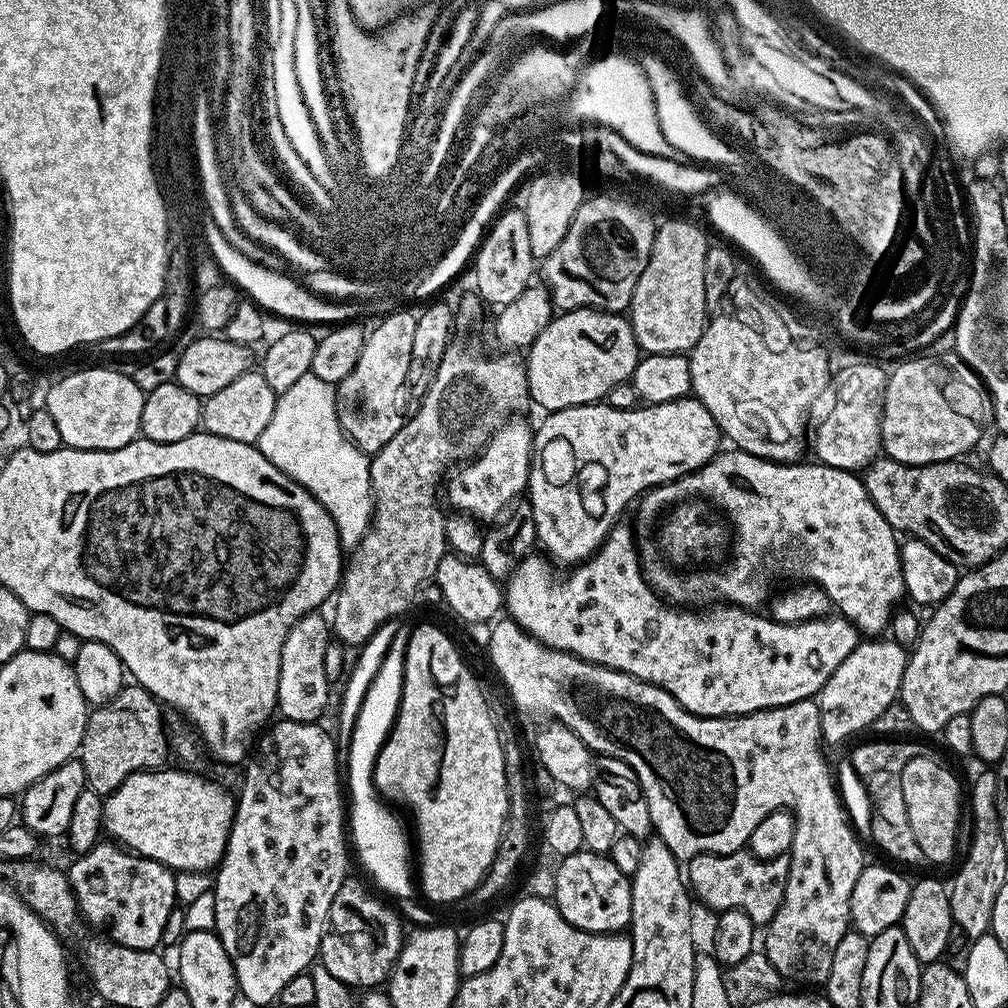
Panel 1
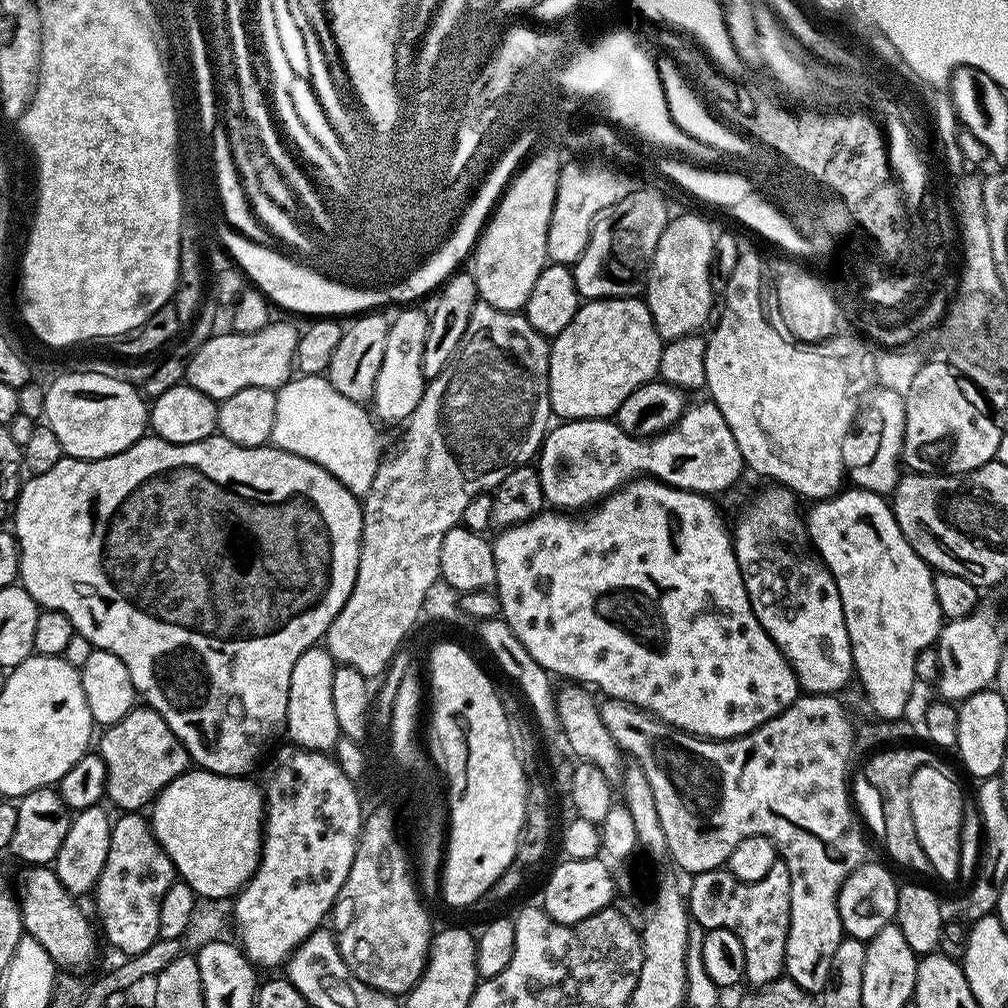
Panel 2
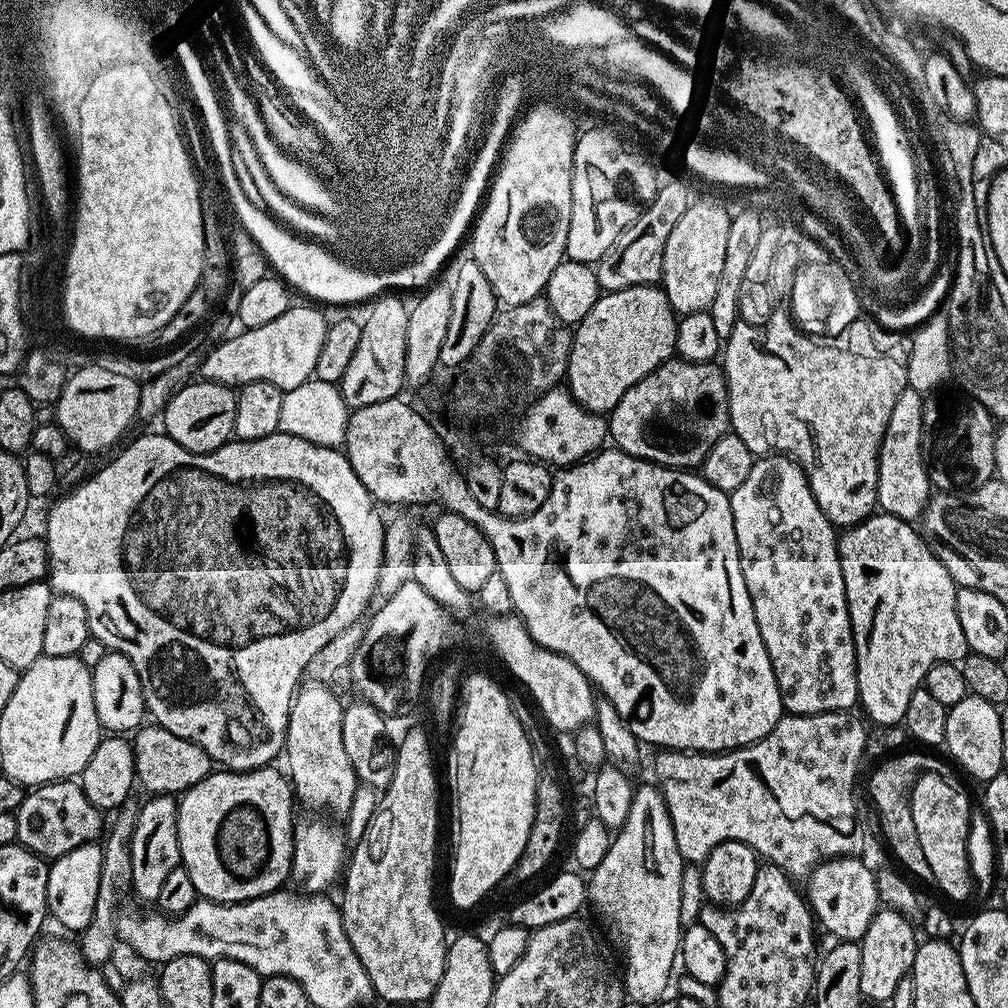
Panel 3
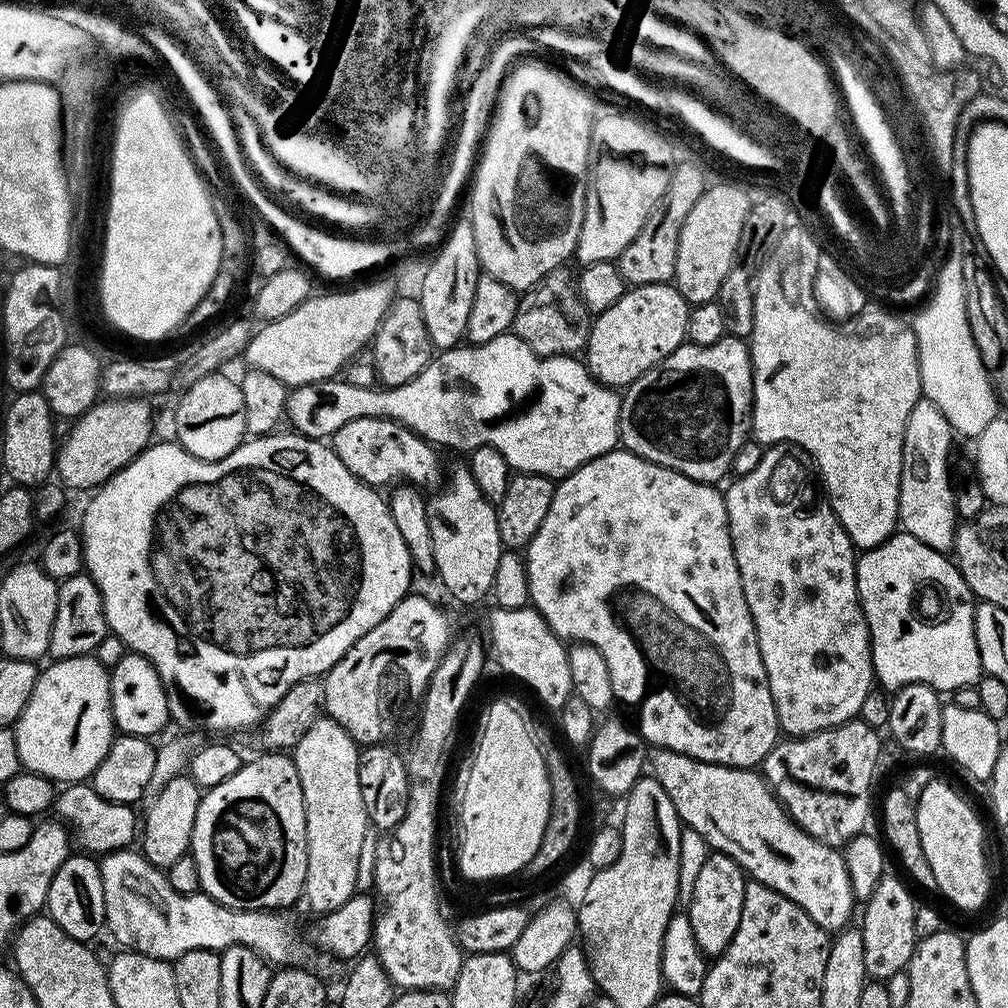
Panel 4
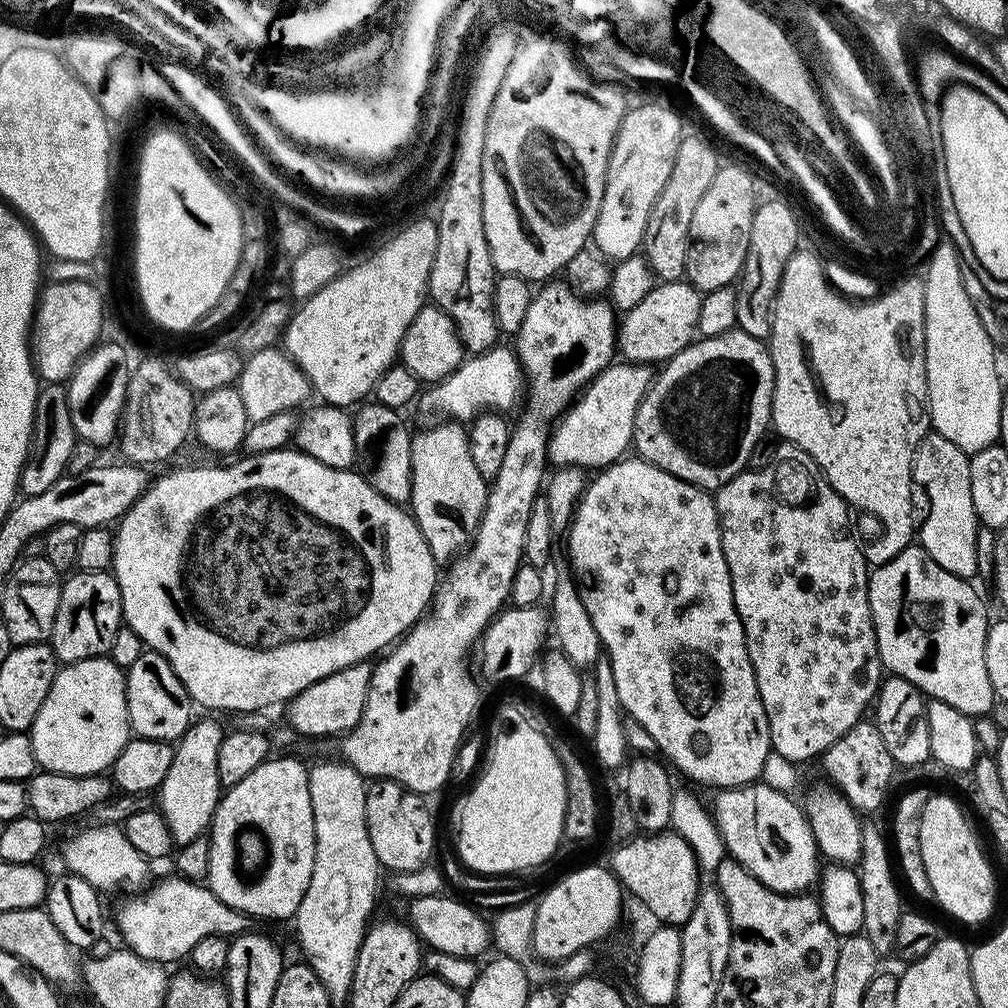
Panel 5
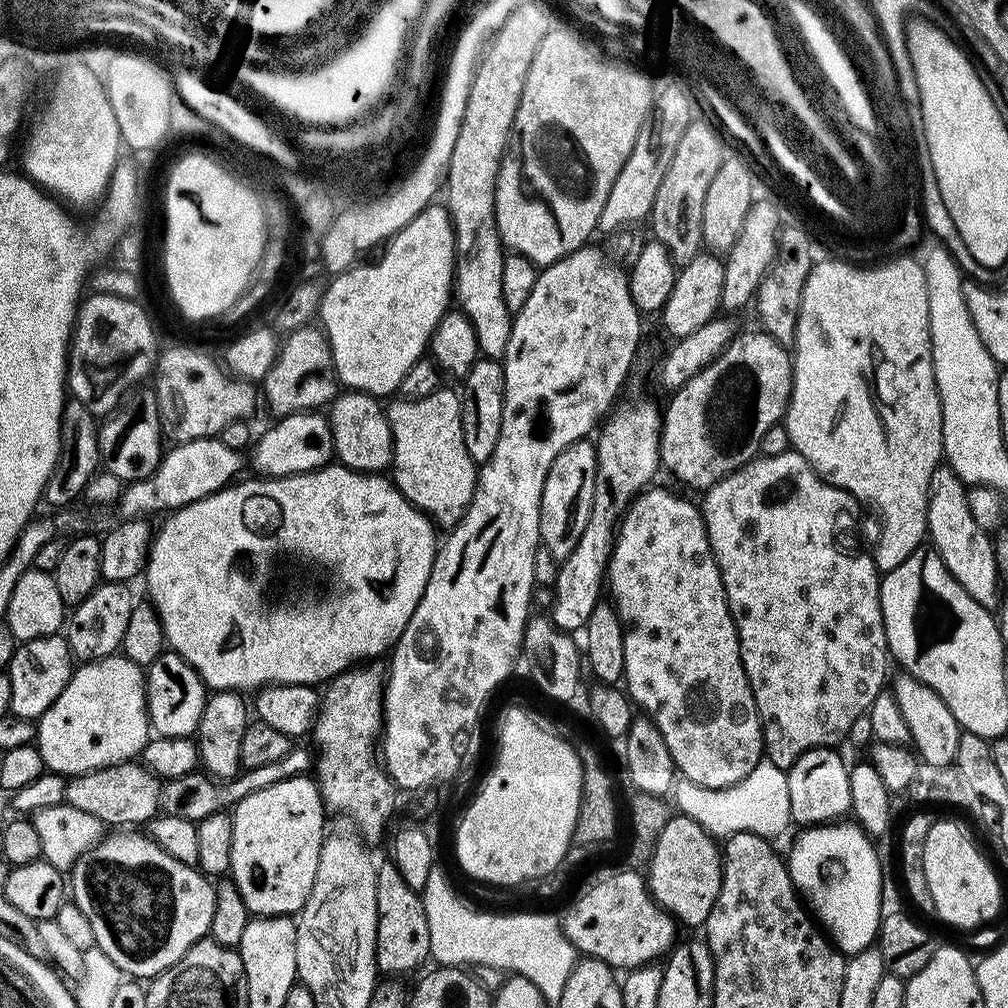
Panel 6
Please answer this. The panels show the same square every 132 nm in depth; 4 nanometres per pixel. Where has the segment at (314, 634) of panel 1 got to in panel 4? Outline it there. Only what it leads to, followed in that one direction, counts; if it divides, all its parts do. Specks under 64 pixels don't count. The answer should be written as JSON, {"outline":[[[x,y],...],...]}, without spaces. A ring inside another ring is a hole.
{"outline":[[[317,718],[294,747],[298,782],[302,786],[302,802],[306,810],[308,843],[303,899],[309,900],[320,914],[333,912],[357,893],[358,860],[366,852],[364,839],[370,833],[358,782],[360,751],[347,730],[327,718]]]}

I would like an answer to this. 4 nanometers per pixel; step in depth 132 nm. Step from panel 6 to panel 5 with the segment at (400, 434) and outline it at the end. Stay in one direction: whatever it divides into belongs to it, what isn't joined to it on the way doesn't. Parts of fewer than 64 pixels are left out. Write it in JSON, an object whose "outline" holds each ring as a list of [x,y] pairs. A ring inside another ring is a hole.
{"outline":[[[436,422],[433,428],[424,428],[412,438],[412,498],[410,511],[416,524],[422,530],[430,546],[430,554],[437,562],[452,562],[469,547],[475,537],[480,520],[484,517],[484,507],[488,501],[489,481],[478,474],[474,458],[470,458],[470,446],[465,425],[460,422]]]}

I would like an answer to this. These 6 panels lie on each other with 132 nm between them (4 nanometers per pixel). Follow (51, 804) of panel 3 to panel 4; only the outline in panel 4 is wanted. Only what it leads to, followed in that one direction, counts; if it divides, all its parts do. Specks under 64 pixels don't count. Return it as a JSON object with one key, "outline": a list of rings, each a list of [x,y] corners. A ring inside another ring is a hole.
{"outline":[[[72,782],[57,791],[54,812],[67,824],[77,845],[81,844],[88,854],[107,854],[129,847],[132,839],[138,836],[138,812],[130,804],[119,804],[102,798],[92,789],[91,783]],[[57,812],[57,813],[56,813]]]}

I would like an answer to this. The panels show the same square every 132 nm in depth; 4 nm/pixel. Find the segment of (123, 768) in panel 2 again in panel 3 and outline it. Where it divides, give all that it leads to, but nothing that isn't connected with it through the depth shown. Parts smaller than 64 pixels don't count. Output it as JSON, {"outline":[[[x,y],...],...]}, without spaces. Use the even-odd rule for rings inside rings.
{"outline":[[[155,722],[141,727],[135,733],[134,747],[136,778],[139,787],[144,787],[148,794],[183,794],[214,771],[214,761],[206,754],[206,750],[202,750],[202,746],[186,738],[178,738],[178,734],[170,734],[170,730]]]}

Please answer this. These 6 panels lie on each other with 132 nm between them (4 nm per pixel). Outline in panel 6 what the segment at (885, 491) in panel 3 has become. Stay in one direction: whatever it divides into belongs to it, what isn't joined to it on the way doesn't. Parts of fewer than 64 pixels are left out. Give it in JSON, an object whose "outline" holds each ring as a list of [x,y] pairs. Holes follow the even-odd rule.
{"outline":[[[941,466],[932,475],[932,491],[928,493],[928,531],[927,539],[931,547],[942,558],[946,570],[978,602],[989,610],[995,609],[998,604],[998,577],[996,574],[996,559],[992,553],[993,537],[974,522],[970,515],[970,506],[967,505],[969,489],[964,481],[959,480],[951,468]]]}

